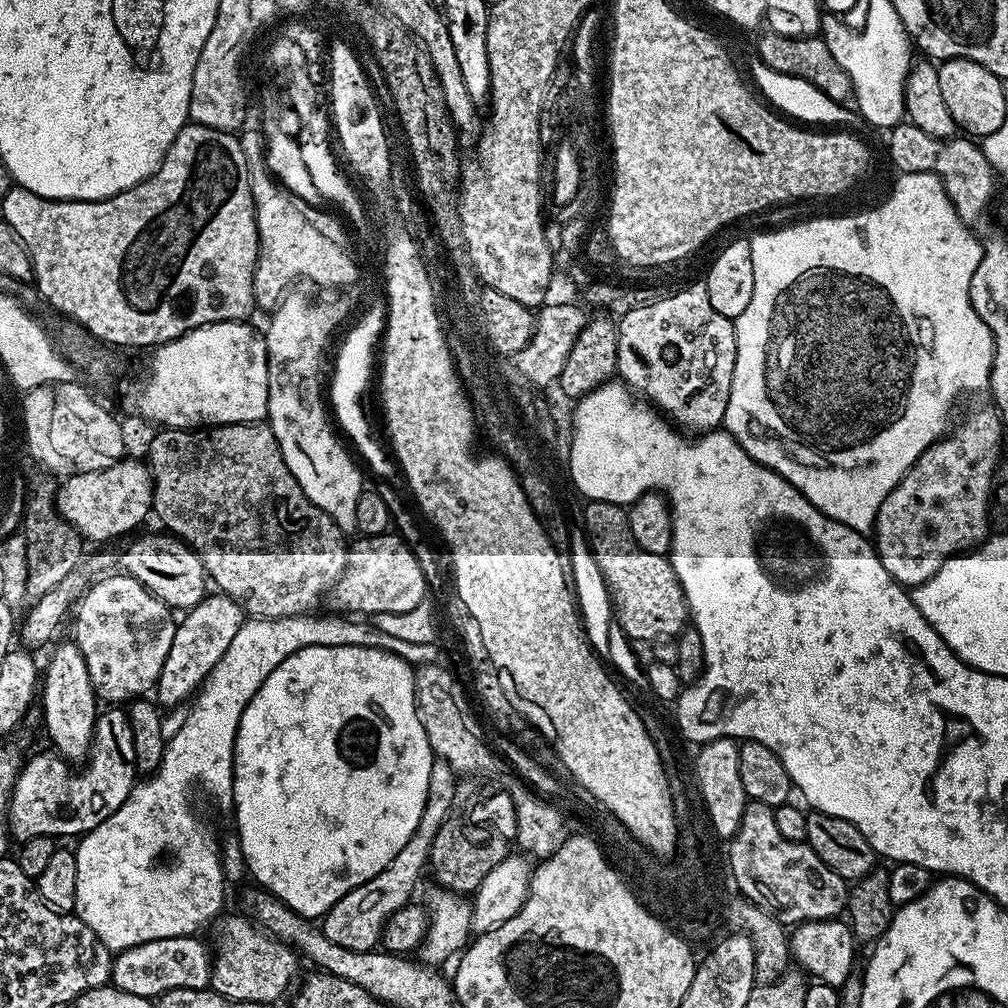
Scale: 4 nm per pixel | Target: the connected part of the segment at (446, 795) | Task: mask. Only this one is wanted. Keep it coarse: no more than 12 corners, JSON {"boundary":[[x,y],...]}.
{"boundary":[[433,759],[422,818],[387,868],[322,917],[328,944],[371,952],[413,899],[454,808],[457,775]]}

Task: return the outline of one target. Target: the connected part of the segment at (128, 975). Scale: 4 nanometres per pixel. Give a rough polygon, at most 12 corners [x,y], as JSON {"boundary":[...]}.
{"boundary":[[195,935],[115,953],[111,987],[159,998],[208,988],[210,959]]}

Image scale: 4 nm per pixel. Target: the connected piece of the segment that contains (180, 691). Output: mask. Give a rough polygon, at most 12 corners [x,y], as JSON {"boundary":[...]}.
{"boundary":[[205,595],[179,617],[154,685],[182,703],[230,650],[246,613]]}

